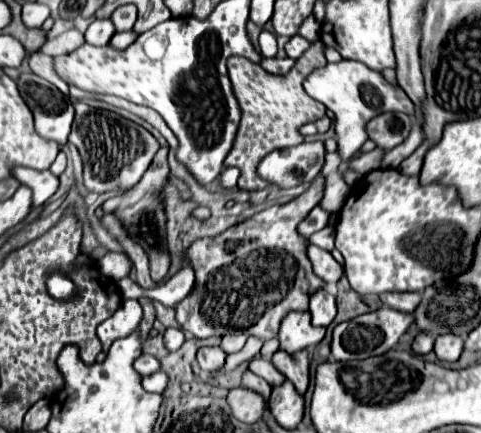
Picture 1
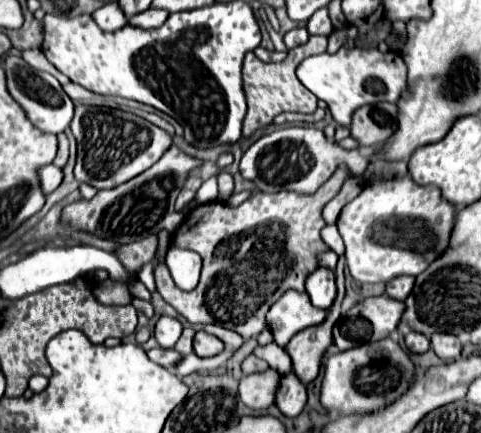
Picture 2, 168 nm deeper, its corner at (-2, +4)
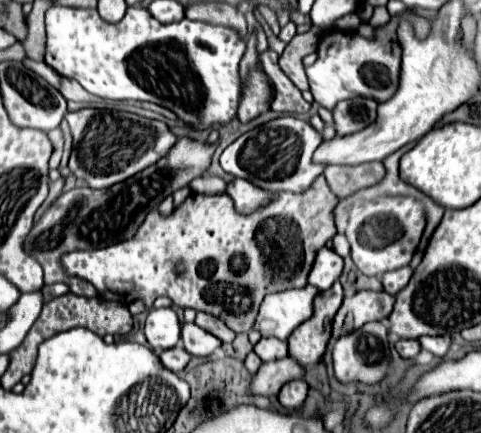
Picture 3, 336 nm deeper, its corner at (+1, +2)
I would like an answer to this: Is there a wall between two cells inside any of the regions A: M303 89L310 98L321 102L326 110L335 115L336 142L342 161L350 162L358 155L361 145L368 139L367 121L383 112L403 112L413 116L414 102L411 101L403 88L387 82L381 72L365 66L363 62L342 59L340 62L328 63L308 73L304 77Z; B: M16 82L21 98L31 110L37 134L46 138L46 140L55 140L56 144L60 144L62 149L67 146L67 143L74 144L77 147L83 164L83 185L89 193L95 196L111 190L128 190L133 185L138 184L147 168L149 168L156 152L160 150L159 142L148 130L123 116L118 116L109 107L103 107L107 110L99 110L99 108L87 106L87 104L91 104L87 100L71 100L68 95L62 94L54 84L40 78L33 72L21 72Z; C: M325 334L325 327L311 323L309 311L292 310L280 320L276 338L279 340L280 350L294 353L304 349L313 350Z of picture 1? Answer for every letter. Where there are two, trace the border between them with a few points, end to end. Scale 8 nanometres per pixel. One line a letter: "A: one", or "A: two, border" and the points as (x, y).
A: one
B: two, border (73, 100), (74, 114), (67, 136), (68, 142)
C: one

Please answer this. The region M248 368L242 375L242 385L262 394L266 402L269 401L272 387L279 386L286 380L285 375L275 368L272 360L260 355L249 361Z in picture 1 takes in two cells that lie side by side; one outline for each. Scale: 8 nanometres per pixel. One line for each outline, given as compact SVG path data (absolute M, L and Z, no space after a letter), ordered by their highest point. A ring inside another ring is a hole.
M260 355L249 361L248 368L250 372L254 372L255 375L265 378L272 387L279 386L286 380L285 375L281 374L281 372L275 368L272 360L262 358Z
M245 370L245 373L242 375L242 385L244 388L250 388L258 394L262 394L265 398L265 401L269 401L269 397L272 392L272 386L268 384L268 381L265 378L255 375L254 372L250 370Z

